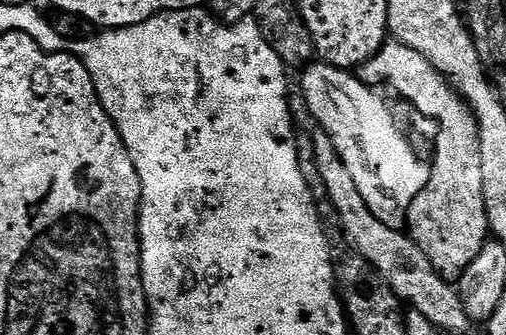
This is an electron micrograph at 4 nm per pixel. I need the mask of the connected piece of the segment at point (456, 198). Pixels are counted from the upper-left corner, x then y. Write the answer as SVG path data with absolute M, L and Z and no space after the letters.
M388 40L379 51L358 67L358 78L372 88L380 88L388 82L413 109L427 118L432 118L439 125L439 139L435 142L435 150L439 155L433 158L433 173L427 186L413 200L407 213L407 232L425 252L426 258L443 278L457 280L481 252L481 248L489 240L487 209L483 195L483 177L481 176L481 148L479 147L479 125L475 123L475 115L470 106L447 85L442 74L433 69L419 52L413 52L405 44Z

